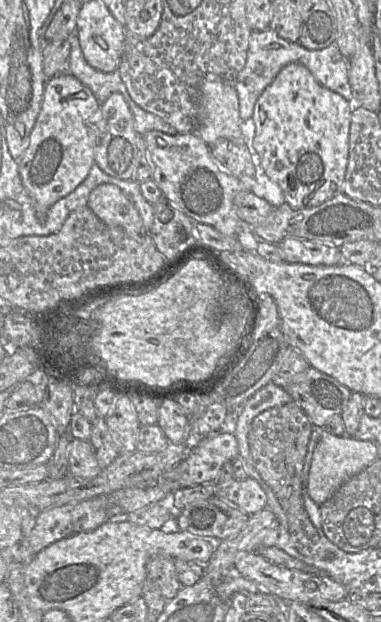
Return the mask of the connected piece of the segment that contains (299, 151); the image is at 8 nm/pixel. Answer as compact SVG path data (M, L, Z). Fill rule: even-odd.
M290 63L283 67L272 83L266 87L257 100L252 120L255 123L255 136L252 150L257 154L259 163L269 179L280 186L283 191L285 202L294 209L315 207L341 193L343 181L349 157L349 130L352 116L352 107L348 100L340 94L322 86L313 76L308 68L299 63Z

